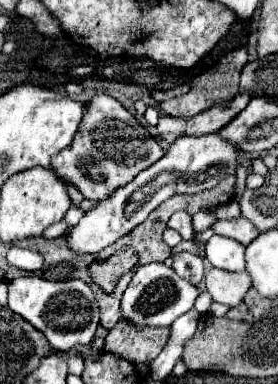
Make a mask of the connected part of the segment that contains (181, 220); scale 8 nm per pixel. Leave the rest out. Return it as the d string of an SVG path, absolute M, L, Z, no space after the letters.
M174 212L168 220L168 228L180 232L180 236L184 240L192 240L194 236L194 228L192 228L192 218L188 212Z

